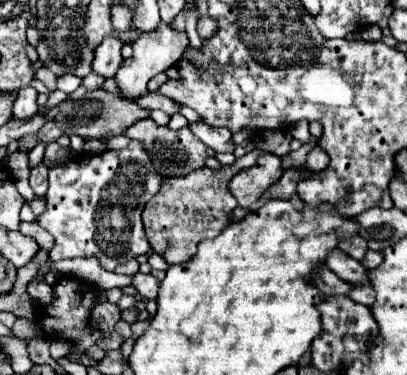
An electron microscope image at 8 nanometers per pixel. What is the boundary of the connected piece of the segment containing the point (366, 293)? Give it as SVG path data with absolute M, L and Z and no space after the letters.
M352 286L348 298L352 298L354 302L362 302L364 306L370 306L374 304L374 290L370 286Z

